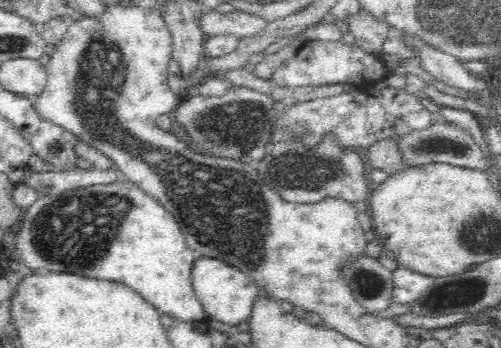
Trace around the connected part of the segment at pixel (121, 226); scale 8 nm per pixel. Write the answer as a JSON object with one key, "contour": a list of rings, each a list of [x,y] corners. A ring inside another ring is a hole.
{"contour":[[[123,178],[123,179],[119,179],[119,181],[115,181],[115,182],[113,182],[113,183],[110,183],[110,184],[103,184],[103,185],[90,185],[90,186],[87,186],[87,187],[86,187],[86,188],[83,188],[83,189],[81,189],[81,188],[73,188],[73,189],[71,189],[71,190],[65,190],[65,191],[64,191],[64,192],[63,192],[63,193],[61,193],[61,195],[46,195],[46,196],[39,196],[39,197],[38,197],[38,198],[37,198],[37,199],[36,199],[36,201],[35,201],[35,202],[34,202],[34,203],[33,203],[33,205],[31,205],[31,206],[29,206],[29,207],[28,207],[28,208],[27,208],[27,209],[26,209],[26,210],[25,210],[25,214],[24,214],[24,215],[23,215],[23,219],[22,219],[22,221],[21,221],[21,223],[23,223],[23,225],[18,225],[18,227],[21,227],[21,231],[19,231],[19,237],[18,237],[18,242],[17,242],[17,248],[19,248],[19,250],[21,250],[21,254],[23,254],[23,260],[25,260],[25,262],[27,262],[27,264],[29,264],[29,267],[31,267],[31,268],[33,268],[33,270],[36,270],[36,271],[38,271],[38,273],[39,273],[39,274],[41,274],[41,275],[43,275],[43,274],[45,274],[45,273],[43,273],[43,271],[53,271],[53,273],[71,273],[71,275],[81,275],[81,277],[93,277],[93,279],[101,279],[101,281],[115,281],[115,283],[123,283],[123,285],[129,285],[129,287],[131,287],[131,289],[133,289],[133,291],[137,291],[137,293],[139,293],[139,295],[141,295],[141,297],[145,297],[145,299],[144,299],[144,300],[145,300],[145,301],[148,301],[148,303],[149,303],[149,304],[151,304],[151,305],[153,305],[153,307],[155,307],[155,309],[156,309],[156,311],[157,311],[157,312],[158,312],[158,313],[159,313],[159,314],[160,314],[160,315],[167,315],[167,316],[169,316],[169,317],[171,317],[171,318],[173,318],[173,319],[175,319],[175,320],[177,320],[177,321],[181,321],[181,322],[185,322],[185,323],[189,323],[189,324],[191,324],[191,323],[193,323],[193,322],[194,322],[194,321],[202,321],[202,320],[203,320],[203,319],[205,319],[205,317],[207,317],[207,316],[206,316],[206,314],[205,314],[205,313],[204,313],[204,309],[203,309],[203,308],[202,308],[202,303],[201,303],[201,302],[200,302],[200,301],[199,301],[199,298],[197,298],[197,294],[195,294],[195,289],[194,289],[194,288],[193,288],[193,283],[192,283],[192,273],[193,273],[193,269],[194,269],[194,267],[195,267],[195,253],[193,253],[193,251],[191,251],[191,249],[189,249],[189,247],[187,247],[187,241],[185,241],[185,237],[183,237],[183,233],[181,233],[181,229],[179,229],[179,225],[177,225],[177,221],[175,221],[175,219],[173,219],[173,215],[171,215],[171,213],[167,213],[167,211],[165,211],[165,209],[163,209],[163,207],[161,207],[161,204],[160,204],[160,203],[159,203],[159,202],[158,202],[158,201],[157,201],[157,200],[156,200],[156,199],[155,199],[155,198],[154,198],[154,197],[151,197],[151,196],[150,196],[150,195],[147,195],[147,193],[145,193],[145,191],[143,191],[143,189],[141,189],[141,187],[139,187],[139,186],[138,186],[138,185],[137,185],[137,184],[136,184],[136,183],[135,183],[135,182],[134,182],[134,181],[131,181],[131,180],[127,180],[127,179],[124,179],[124,178]],[[121,199],[122,199],[122,202],[120,202],[120,203],[118,203],[118,204],[117,204],[117,205],[115,205],[115,206],[112,206],[112,207],[103,207],[103,206],[101,206],[101,203],[103,203],[103,205],[105,205],[105,203],[115,203],[115,201],[121,201]],[[120,211],[126,211],[126,212],[127,212],[127,213],[125,213],[125,215],[123,215],[123,217],[121,217],[121,221],[119,221],[119,223],[117,223],[117,225],[113,225],[113,221],[111,221],[111,217],[109,217],[109,219],[107,219],[107,217],[103,217],[103,215],[106,215],[106,214],[112,214],[112,213],[113,213],[113,212],[120,212]],[[59,217],[62,217],[62,218],[63,218],[63,220],[65,220],[65,229],[63,229],[63,227],[61,227],[61,225],[59,225]],[[80,217],[81,217],[81,222],[83,222],[83,223],[86,223],[86,224],[89,224],[89,223],[91,223],[91,222],[93,222],[93,220],[94,220],[94,219],[95,219],[95,217],[97,217],[97,221],[95,221],[95,223],[93,223],[93,225],[87,225],[87,227],[85,227],[85,225],[83,225],[83,227],[81,227],[81,229],[77,229],[77,231],[75,231],[75,229],[76,229],[76,228],[77,228],[77,227],[78,227],[78,226],[79,226],[79,225],[81,225],[81,223],[80,223]]]}

